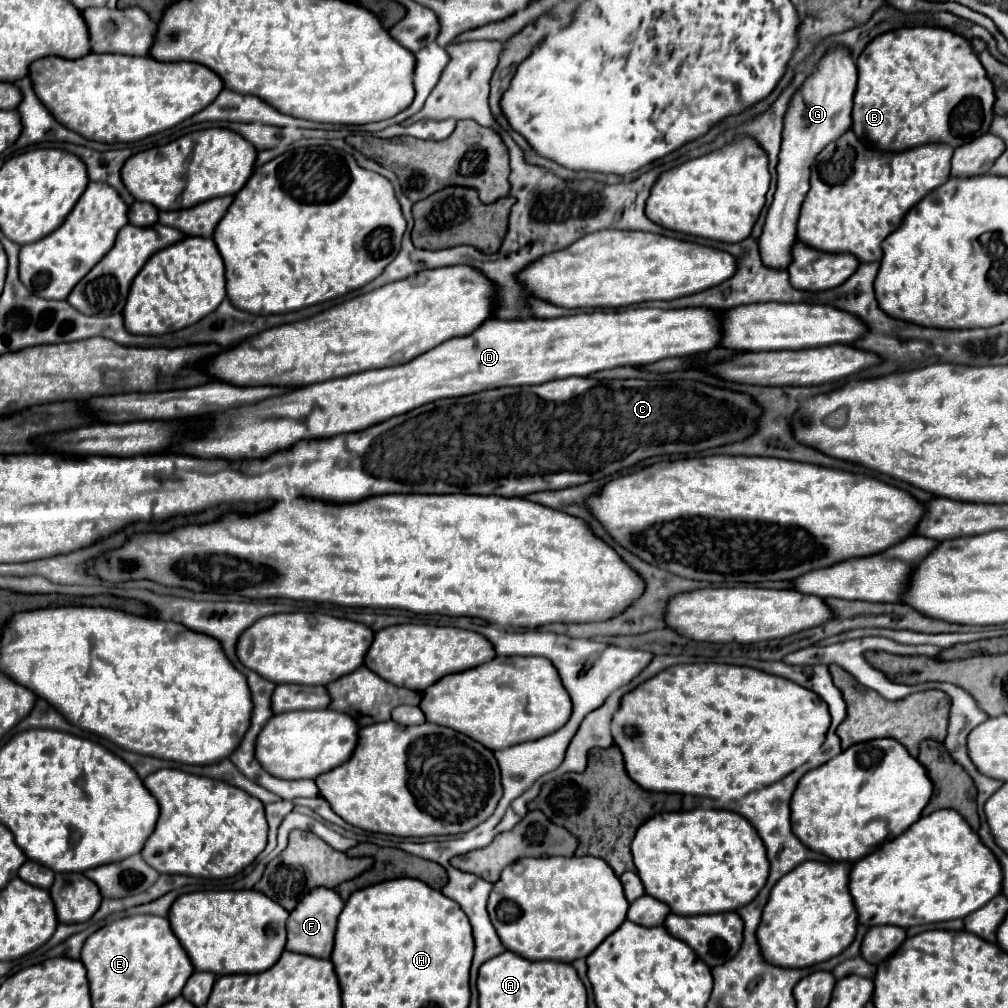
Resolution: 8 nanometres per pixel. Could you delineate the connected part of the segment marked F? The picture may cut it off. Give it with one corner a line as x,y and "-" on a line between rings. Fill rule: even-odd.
328,888
310,890
302,898
302,902
290,912
286,950
300,952
300,954
310,954
310,956
316,956
316,958
330,958
332,946
334,946
336,920
340,916
342,908
344,908
344,902
334,890
328,890

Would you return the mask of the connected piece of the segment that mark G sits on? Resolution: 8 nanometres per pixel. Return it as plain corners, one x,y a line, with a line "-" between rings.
834,48
830,50
818,64
818,70
804,82
804,86
794,94
790,108
786,112
784,118
784,132
782,132
782,150
778,156
778,188
774,192
774,202
768,210
766,216
766,224
762,228
762,236
758,240
758,248
760,248
760,258
764,260
764,264
768,264
770,268
788,268
792,262
792,246
796,242
796,222
798,222
798,214
800,214
800,206
808,194
810,188
810,172
808,168
812,166
812,160
832,142
838,140
844,132
848,132
852,118
852,98
856,92
856,64
850,56
850,50
846,48

